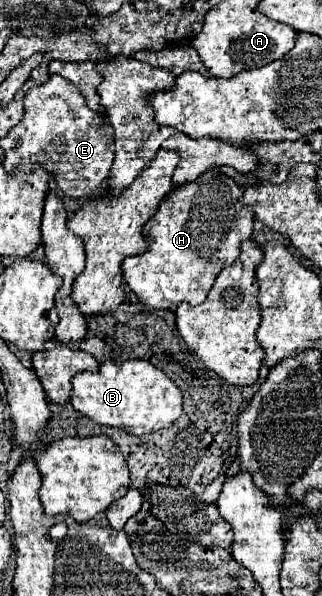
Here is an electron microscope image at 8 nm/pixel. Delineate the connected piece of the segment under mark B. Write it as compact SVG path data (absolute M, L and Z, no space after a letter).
M127 359L123 363L107 361L97 373L77 373L73 379L71 405L99 425L111 425L131 435L145 435L165 429L181 415L183 395L179 387L145 359Z

